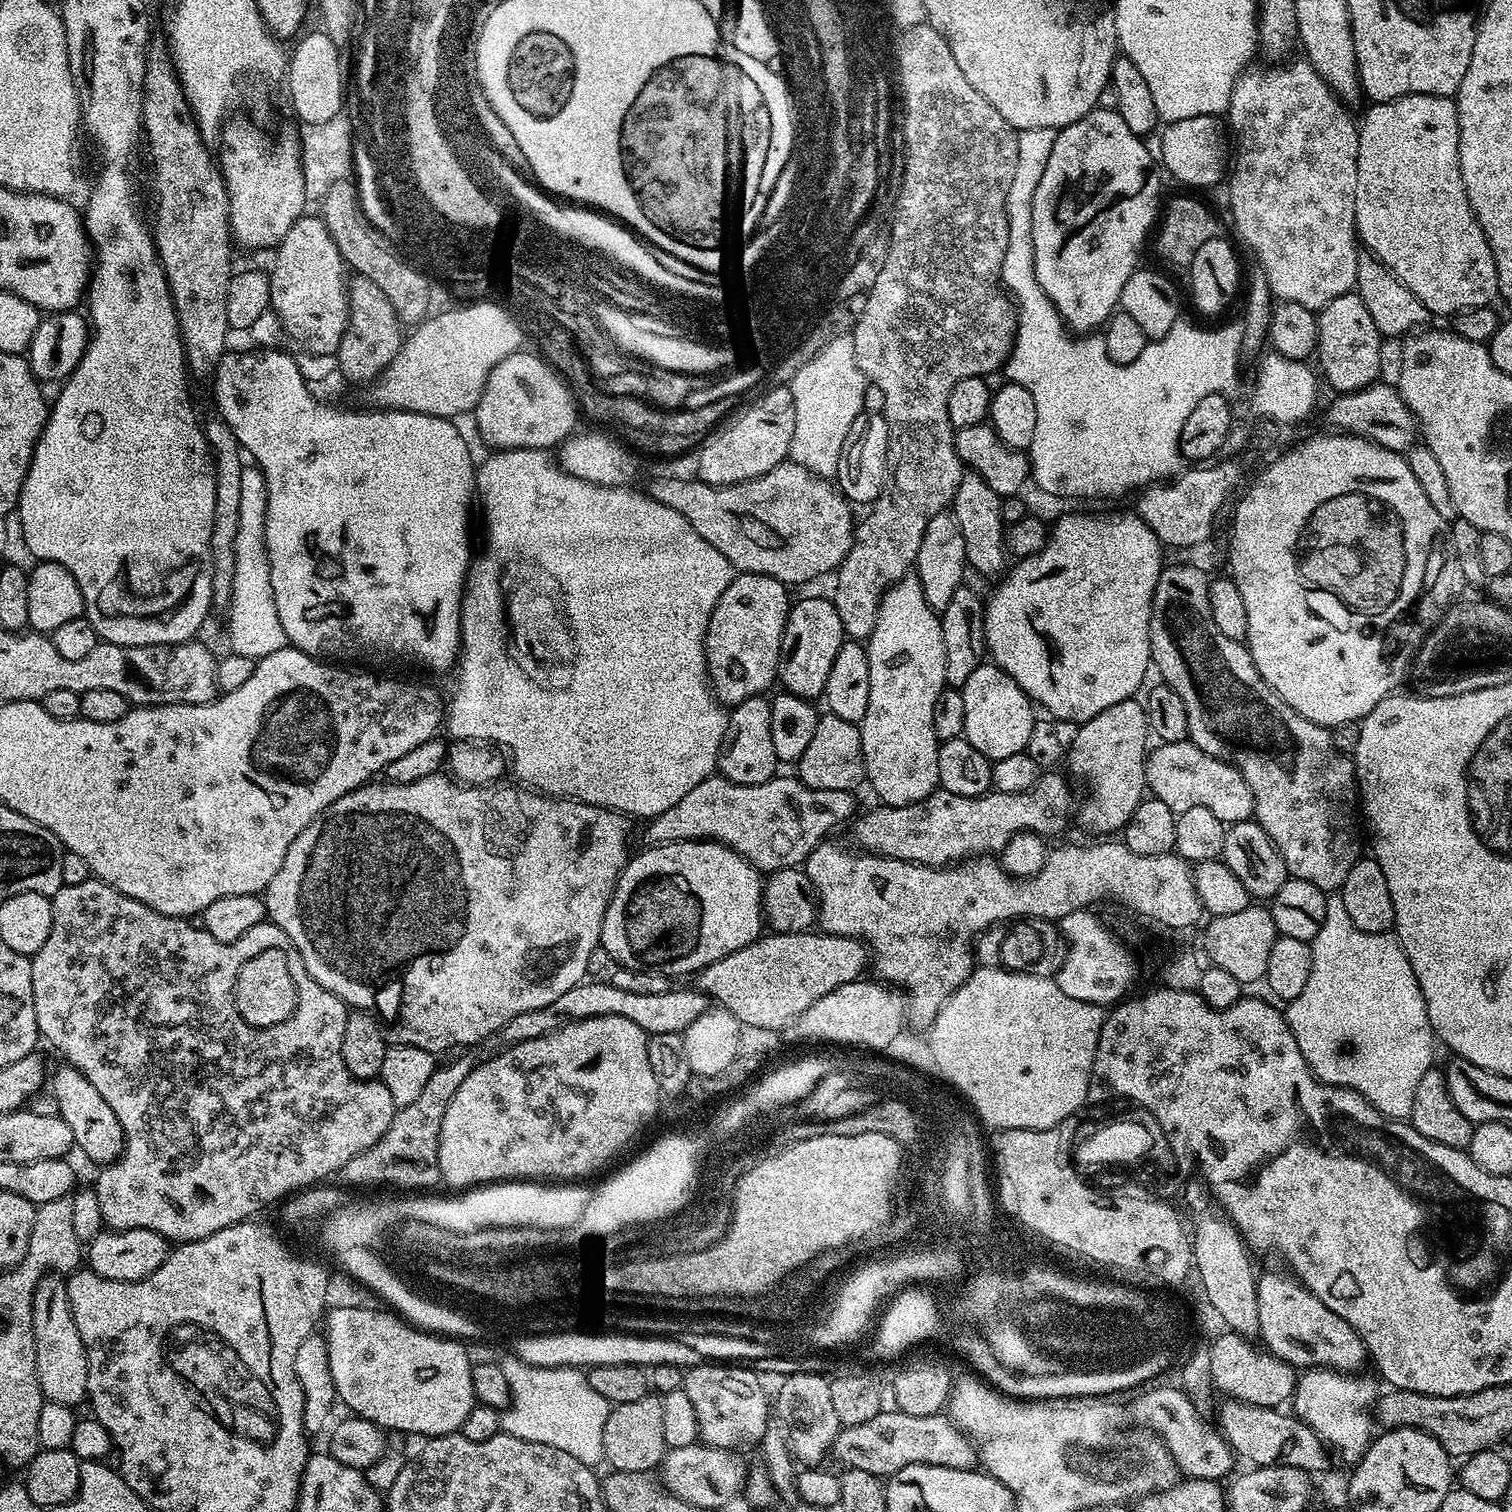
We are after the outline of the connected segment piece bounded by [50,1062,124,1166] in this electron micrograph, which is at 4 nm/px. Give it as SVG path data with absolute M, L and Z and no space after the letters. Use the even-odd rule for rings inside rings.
M61 1063L61 1068L50 1076L50 1093L58 1102L59 1116L70 1126L73 1145L81 1148L96 1166L113 1164L124 1153L124 1131L106 1098L90 1086L88 1079L71 1064Z

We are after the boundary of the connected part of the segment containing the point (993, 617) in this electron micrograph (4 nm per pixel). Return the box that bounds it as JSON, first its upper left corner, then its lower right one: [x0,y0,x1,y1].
[984,510,1165,726]

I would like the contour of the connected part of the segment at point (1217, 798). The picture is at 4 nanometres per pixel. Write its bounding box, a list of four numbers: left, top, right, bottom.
[1144,739,1256,826]

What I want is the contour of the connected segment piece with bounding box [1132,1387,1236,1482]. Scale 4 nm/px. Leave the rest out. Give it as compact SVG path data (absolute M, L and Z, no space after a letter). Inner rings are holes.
M1152 1388L1149 1392L1141 1391L1132 1412L1137 1420L1145 1424L1149 1433L1155 1434L1163 1441L1173 1461L1183 1475L1197 1480L1221 1481L1228 1475L1236 1463L1235 1453L1228 1441L1215 1428L1210 1428L1201 1417L1201 1411L1191 1399L1179 1388Z

